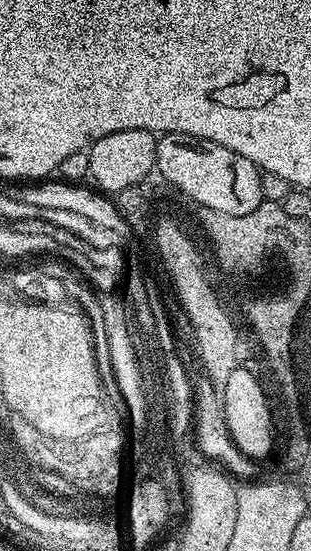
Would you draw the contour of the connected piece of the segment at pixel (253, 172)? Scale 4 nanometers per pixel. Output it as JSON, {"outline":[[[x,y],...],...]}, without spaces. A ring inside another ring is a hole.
{"outline":[[[177,134],[162,135],[155,143],[155,170],[164,183],[167,181],[185,197],[192,198],[196,207],[213,208],[213,212],[245,216],[264,201],[263,174],[259,167],[224,146],[212,146],[198,140],[181,140]]]}

